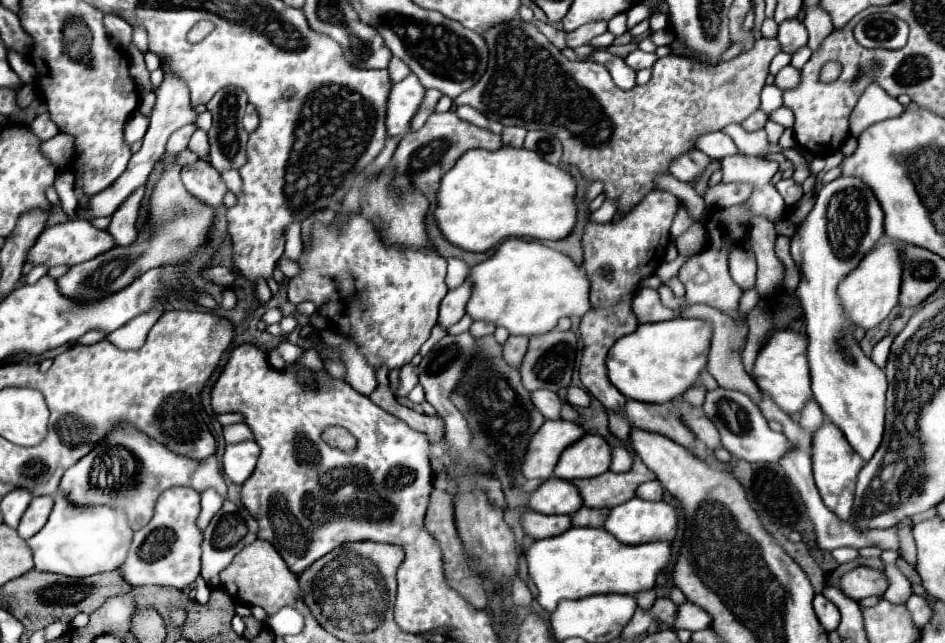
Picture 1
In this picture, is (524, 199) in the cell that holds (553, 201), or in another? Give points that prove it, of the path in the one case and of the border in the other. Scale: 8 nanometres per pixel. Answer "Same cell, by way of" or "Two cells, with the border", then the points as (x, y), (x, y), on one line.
Same cell, by way of (537, 192)

